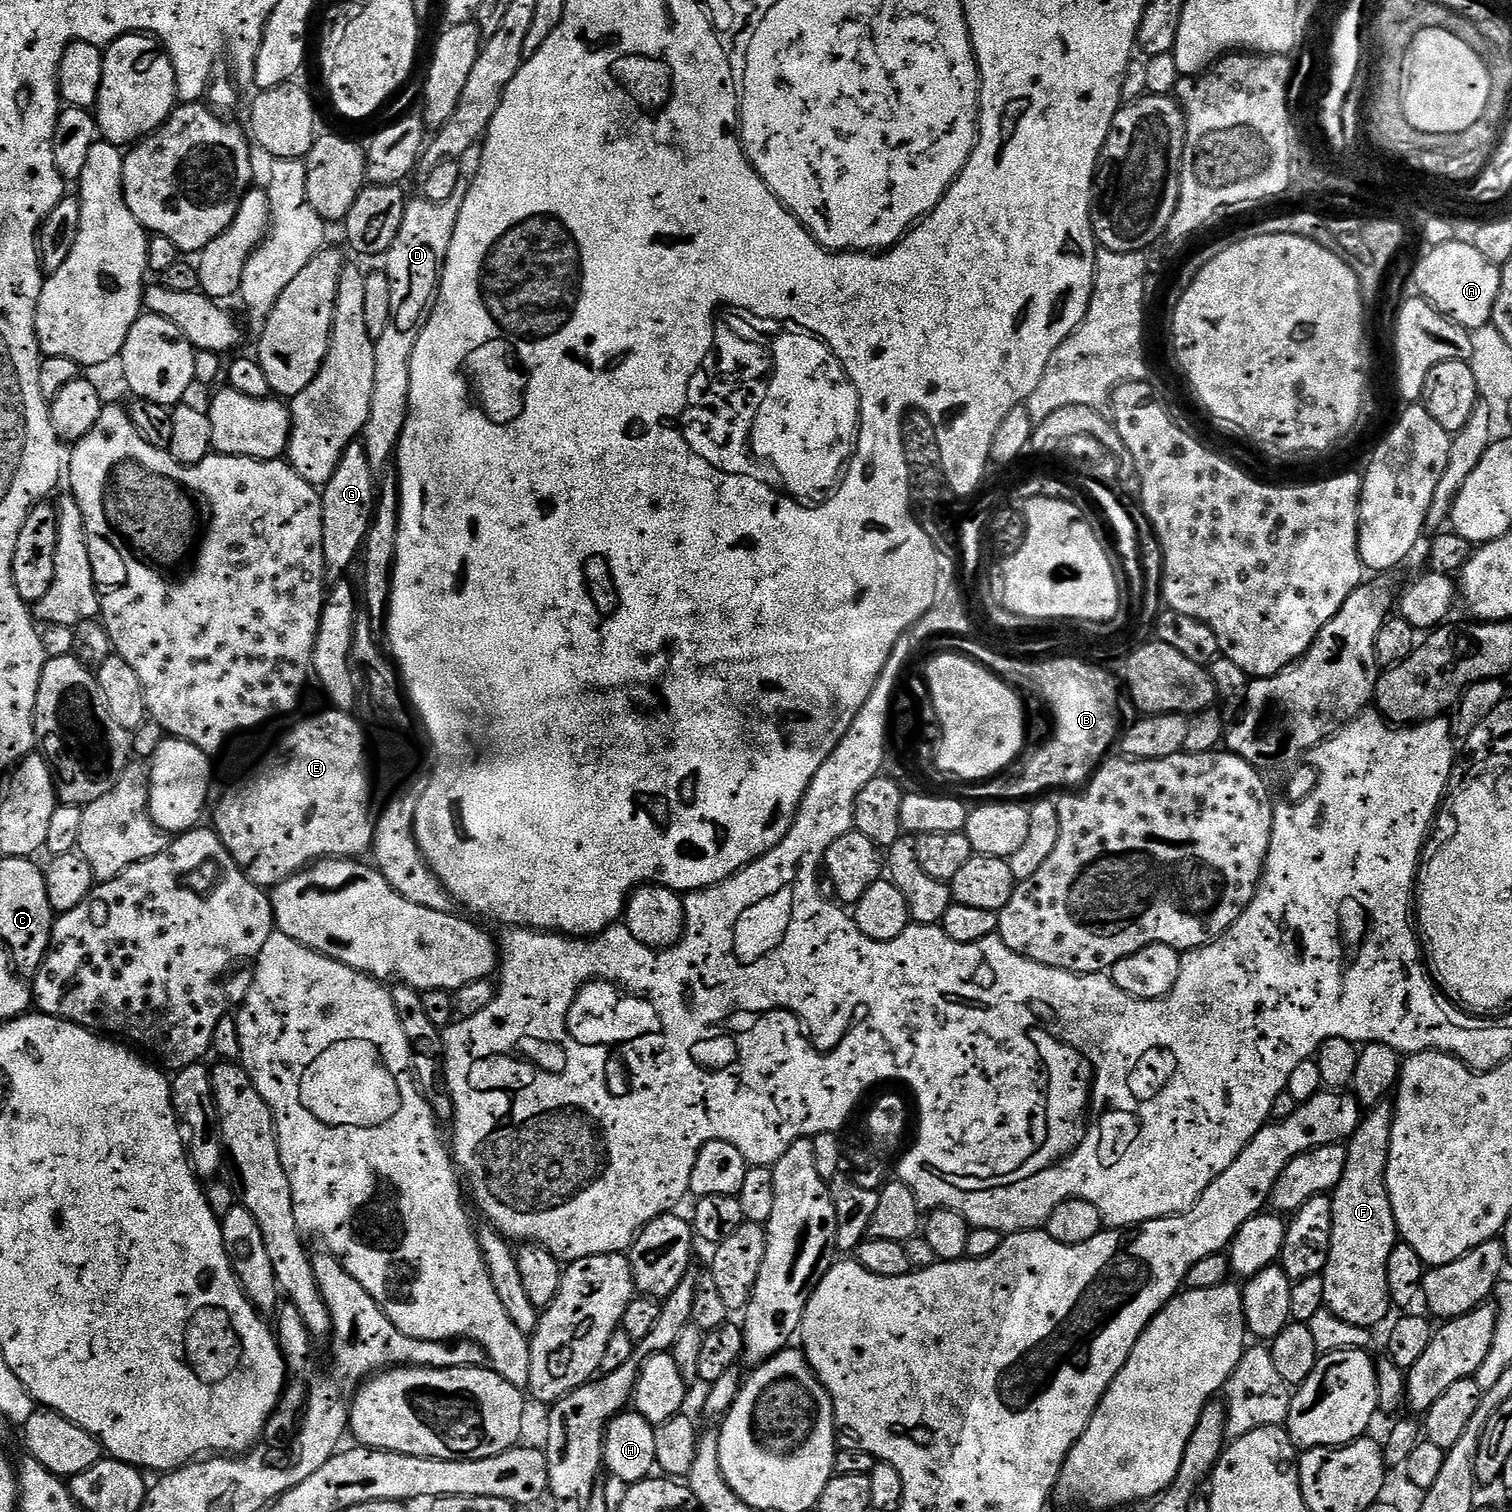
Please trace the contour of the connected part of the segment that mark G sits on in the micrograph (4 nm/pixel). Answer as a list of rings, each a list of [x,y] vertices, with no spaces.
[[[357,442],[346,446],[342,458],[338,462],[338,470],[334,470],[330,482],[322,486],[320,501],[322,502],[322,554],[324,555],[324,579],[329,585],[336,584],[349,575],[352,563],[357,563],[361,555],[364,539],[370,530],[372,511],[376,508],[376,493],[378,480],[374,475],[374,469],[370,466],[370,460],[366,458],[366,450],[363,443]]]

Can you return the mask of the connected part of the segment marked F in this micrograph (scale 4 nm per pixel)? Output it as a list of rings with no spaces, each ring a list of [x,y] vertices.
[[[1383,1102],[1375,1108],[1363,1113],[1360,1125],[1346,1142],[1346,1170],[1342,1170],[1342,1178],[1338,1186],[1332,1189],[1332,1245],[1326,1258],[1323,1270],[1324,1307],[1333,1312],[1342,1322],[1350,1322],[1354,1326],[1375,1329],[1375,1324],[1387,1321],[1388,1308],[1393,1307],[1386,1282],[1386,1262],[1390,1262],[1390,1254],[1398,1242],[1394,1210],[1390,1206],[1388,1187],[1386,1186],[1386,1162],[1390,1154],[1390,1138],[1392,1137],[1393,1105]]]

